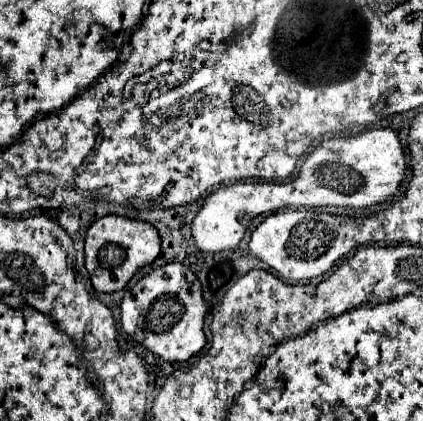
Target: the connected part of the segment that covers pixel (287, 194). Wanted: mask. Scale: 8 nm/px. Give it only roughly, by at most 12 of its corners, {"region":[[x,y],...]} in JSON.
{"region":[[398,134],[320,142],[288,182],[236,182],[192,220],[204,252],[288,206],[370,208],[404,178]]}

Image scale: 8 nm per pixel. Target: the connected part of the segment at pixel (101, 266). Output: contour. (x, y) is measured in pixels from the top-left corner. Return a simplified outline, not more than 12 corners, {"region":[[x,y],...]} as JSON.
{"region":[[108,214],[86,232],[96,292],[122,290],[160,254],[158,230]]}

